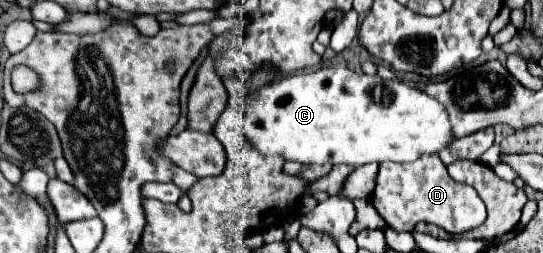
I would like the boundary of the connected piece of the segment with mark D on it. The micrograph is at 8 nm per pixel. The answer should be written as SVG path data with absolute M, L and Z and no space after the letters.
M422 156L406 164L380 164L370 202L386 224L398 232L414 230L418 222L428 222L444 228L450 236L456 236L478 228L486 220L486 206L482 204L478 192L452 180L438 156Z

